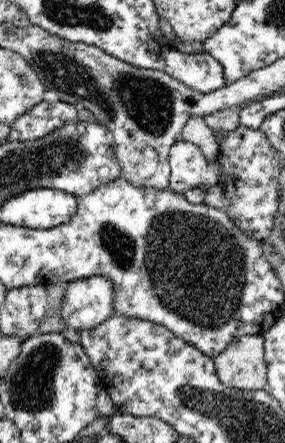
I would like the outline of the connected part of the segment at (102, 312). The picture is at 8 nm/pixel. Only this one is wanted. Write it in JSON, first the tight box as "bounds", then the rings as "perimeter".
{"bounds":[61,275,114,330],"perimeter":[[[101,275],[71,281],[62,298],[61,316],[69,328],[91,330],[114,312],[114,283]]]}

